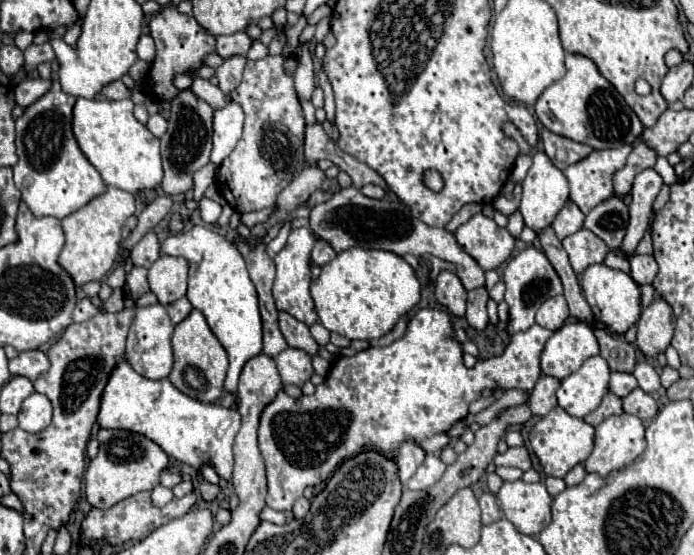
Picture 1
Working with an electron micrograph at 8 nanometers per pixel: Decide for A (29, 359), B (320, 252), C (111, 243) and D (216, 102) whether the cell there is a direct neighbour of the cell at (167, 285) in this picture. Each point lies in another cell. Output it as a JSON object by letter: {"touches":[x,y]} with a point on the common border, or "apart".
{"A":"apart","B":"apart","C":"apart","D":"apart"}

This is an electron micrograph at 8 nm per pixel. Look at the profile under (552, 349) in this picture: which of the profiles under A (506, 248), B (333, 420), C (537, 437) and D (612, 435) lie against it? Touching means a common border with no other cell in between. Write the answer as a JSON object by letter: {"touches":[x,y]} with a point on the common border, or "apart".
{"A":"apart","B":{"touches":[542,350]},"C":"apart","D":"apart"}

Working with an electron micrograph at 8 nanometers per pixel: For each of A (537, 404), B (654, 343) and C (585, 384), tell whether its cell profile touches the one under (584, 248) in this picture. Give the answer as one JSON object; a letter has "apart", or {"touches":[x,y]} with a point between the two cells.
{"A":"apart","B":"apart","C":"apart"}

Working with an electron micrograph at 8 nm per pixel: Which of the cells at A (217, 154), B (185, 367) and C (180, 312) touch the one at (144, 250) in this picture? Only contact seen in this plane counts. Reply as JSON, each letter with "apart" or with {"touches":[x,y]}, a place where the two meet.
{"A":"apart","B":"apart","C":"apart"}

